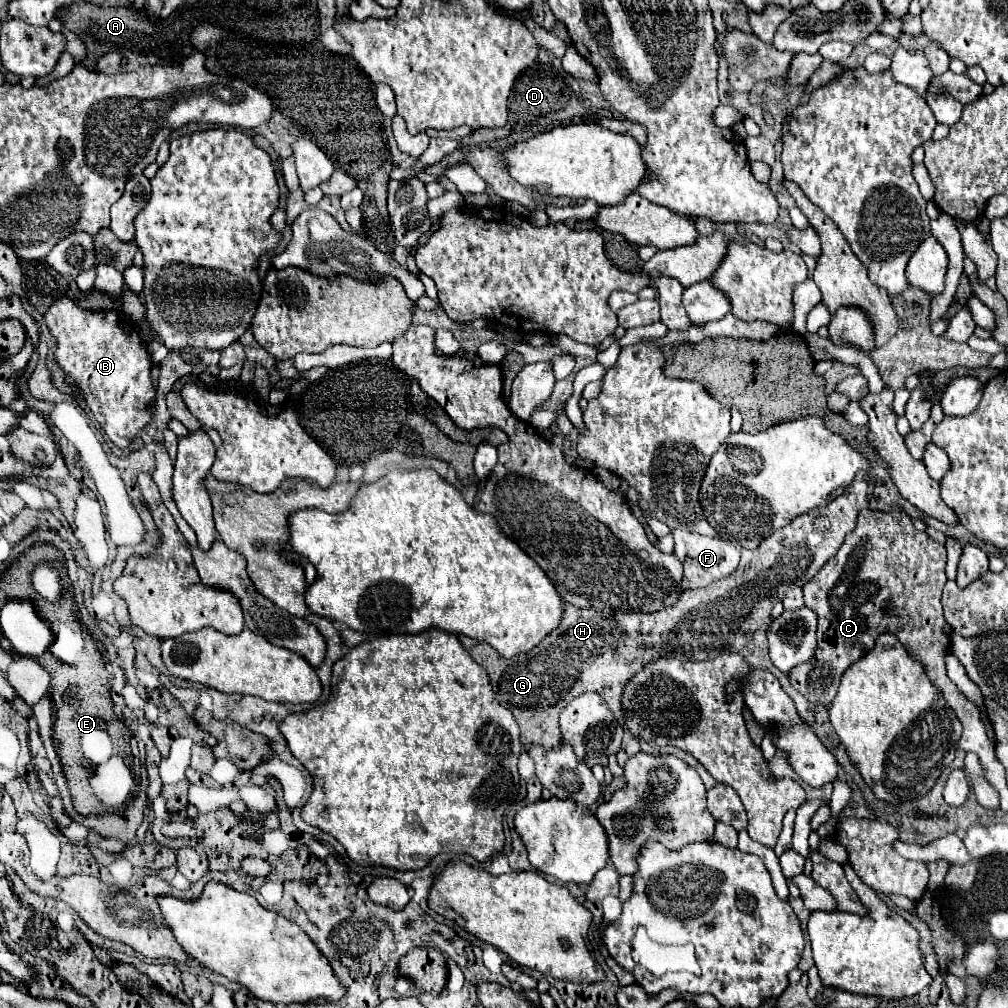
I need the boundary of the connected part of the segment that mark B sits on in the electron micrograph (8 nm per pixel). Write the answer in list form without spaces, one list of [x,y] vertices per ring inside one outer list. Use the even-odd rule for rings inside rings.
[[[63,298],[45,312],[45,322],[57,338],[55,360],[67,372],[67,380],[83,390],[95,420],[109,440],[119,448],[127,448],[153,418],[153,414],[147,412],[147,404],[155,402],[155,386],[149,374],[151,358],[131,320],[123,320],[113,310],[85,310],[73,300]]]

